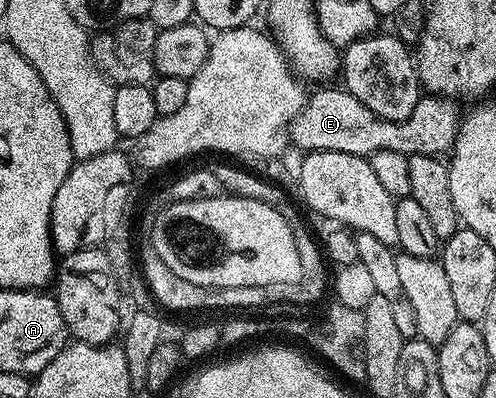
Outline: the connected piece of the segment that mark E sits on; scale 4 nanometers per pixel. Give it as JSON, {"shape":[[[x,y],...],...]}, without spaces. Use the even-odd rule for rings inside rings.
{"shape":[[[316,90],[307,95],[298,116],[290,127],[290,142],[300,152],[329,150],[330,152],[350,152],[371,156],[379,150],[402,152],[403,154],[434,154],[444,156],[451,151],[460,131],[462,110],[451,98],[422,96],[406,120],[391,122],[382,120],[358,96],[348,90]]]}

